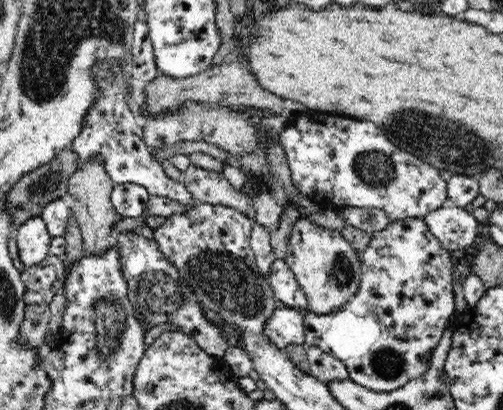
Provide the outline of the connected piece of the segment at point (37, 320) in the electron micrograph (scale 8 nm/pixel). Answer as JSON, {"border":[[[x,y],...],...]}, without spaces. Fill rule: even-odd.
{"border":[[[49,304],[27,305],[19,330],[23,344],[31,345],[32,348],[39,348],[45,341],[50,322]]]}

